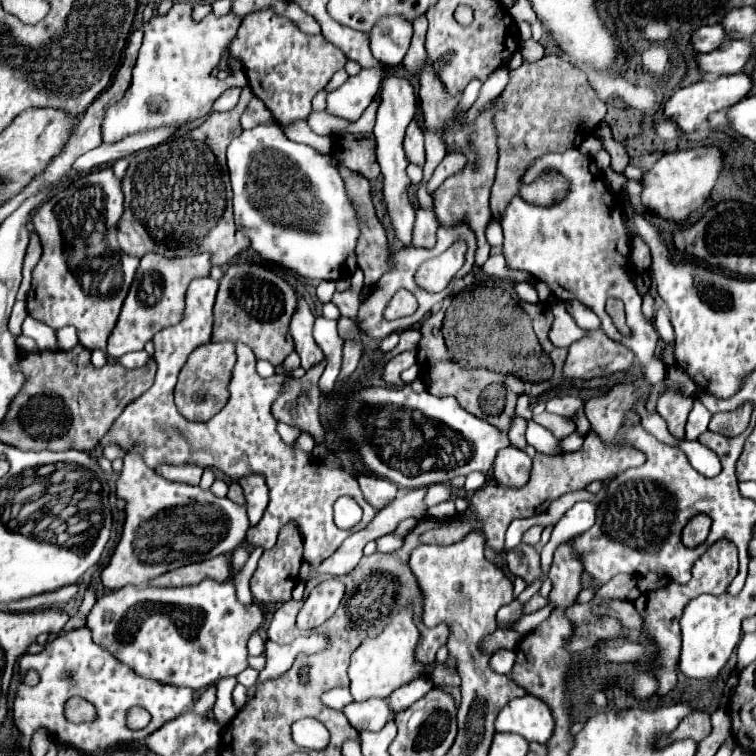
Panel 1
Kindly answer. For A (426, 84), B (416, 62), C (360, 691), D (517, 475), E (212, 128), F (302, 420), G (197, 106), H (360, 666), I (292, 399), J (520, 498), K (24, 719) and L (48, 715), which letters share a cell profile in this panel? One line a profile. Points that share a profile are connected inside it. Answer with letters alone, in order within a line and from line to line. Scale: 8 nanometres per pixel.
A
B
C H
D
E
F I
G
J
K L

